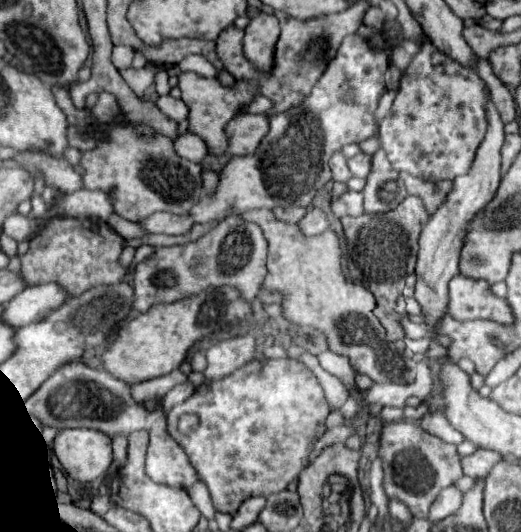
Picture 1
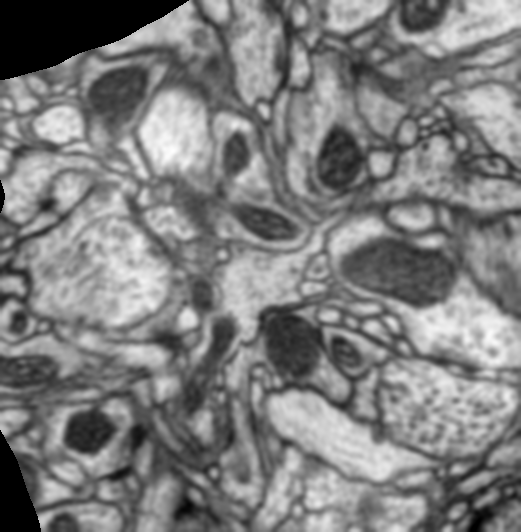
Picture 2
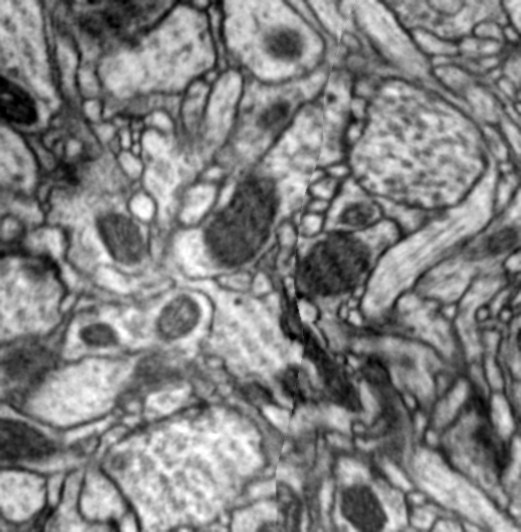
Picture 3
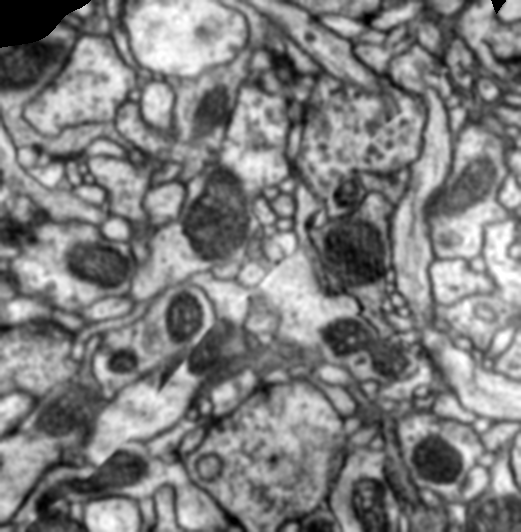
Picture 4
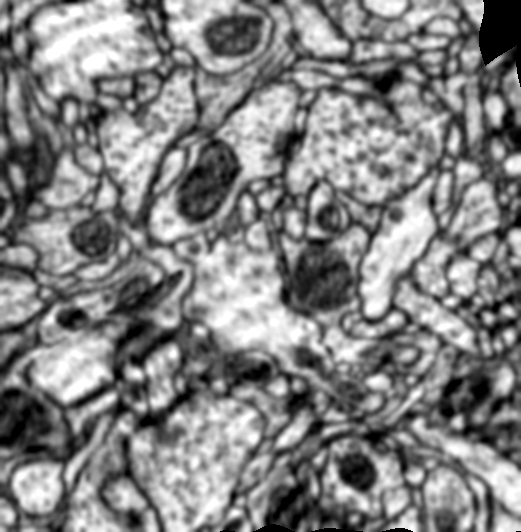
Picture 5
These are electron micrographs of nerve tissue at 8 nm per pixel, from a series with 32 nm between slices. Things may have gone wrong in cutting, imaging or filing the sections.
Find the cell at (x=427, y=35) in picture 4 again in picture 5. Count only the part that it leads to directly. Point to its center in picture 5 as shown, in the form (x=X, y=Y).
(x=471, y=56)

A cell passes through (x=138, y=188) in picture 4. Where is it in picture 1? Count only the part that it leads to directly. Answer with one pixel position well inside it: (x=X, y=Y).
(x=212, y=106)

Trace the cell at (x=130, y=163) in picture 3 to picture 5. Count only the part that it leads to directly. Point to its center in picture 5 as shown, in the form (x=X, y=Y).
(x=93, y=161)

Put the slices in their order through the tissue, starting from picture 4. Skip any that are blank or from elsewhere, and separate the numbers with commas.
4, 1, 3, 2, 5

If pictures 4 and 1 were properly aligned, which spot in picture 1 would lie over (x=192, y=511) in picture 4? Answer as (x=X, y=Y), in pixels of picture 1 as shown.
(x=162, y=462)

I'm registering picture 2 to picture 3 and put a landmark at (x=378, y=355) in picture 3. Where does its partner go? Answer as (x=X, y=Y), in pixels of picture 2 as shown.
(x=237, y=434)

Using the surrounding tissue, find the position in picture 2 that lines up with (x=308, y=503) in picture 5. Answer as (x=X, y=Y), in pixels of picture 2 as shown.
(x=37, y=393)

